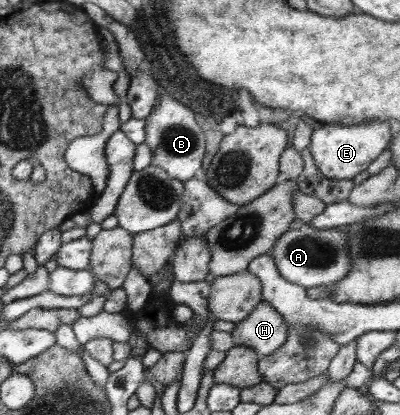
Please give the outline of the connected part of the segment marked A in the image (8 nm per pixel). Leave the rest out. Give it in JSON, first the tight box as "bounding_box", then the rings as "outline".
{"bounding_box":[270,225,351,288],"outline":[[[312,225],[289,228],[277,238],[270,251],[273,261],[283,279],[304,288],[319,285],[331,286],[345,277],[351,268],[349,235],[344,228],[315,229]]]}

